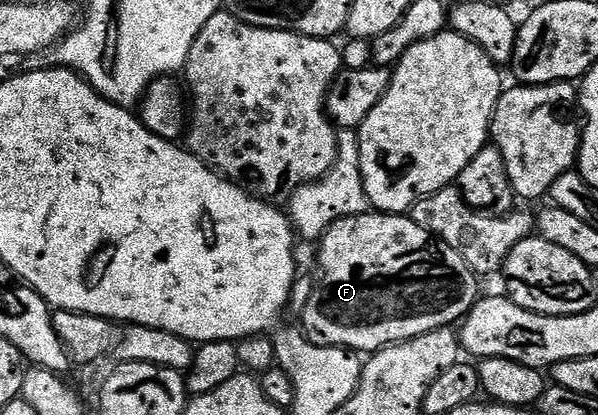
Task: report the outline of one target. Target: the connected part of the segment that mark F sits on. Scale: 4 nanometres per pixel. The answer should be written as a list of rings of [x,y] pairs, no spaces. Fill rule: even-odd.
[[[367,213],[340,219],[324,233],[318,248],[321,275],[302,316],[303,334],[315,347],[346,347],[357,353],[375,353],[381,347],[459,324],[482,295],[481,280],[463,257],[407,214]]]

